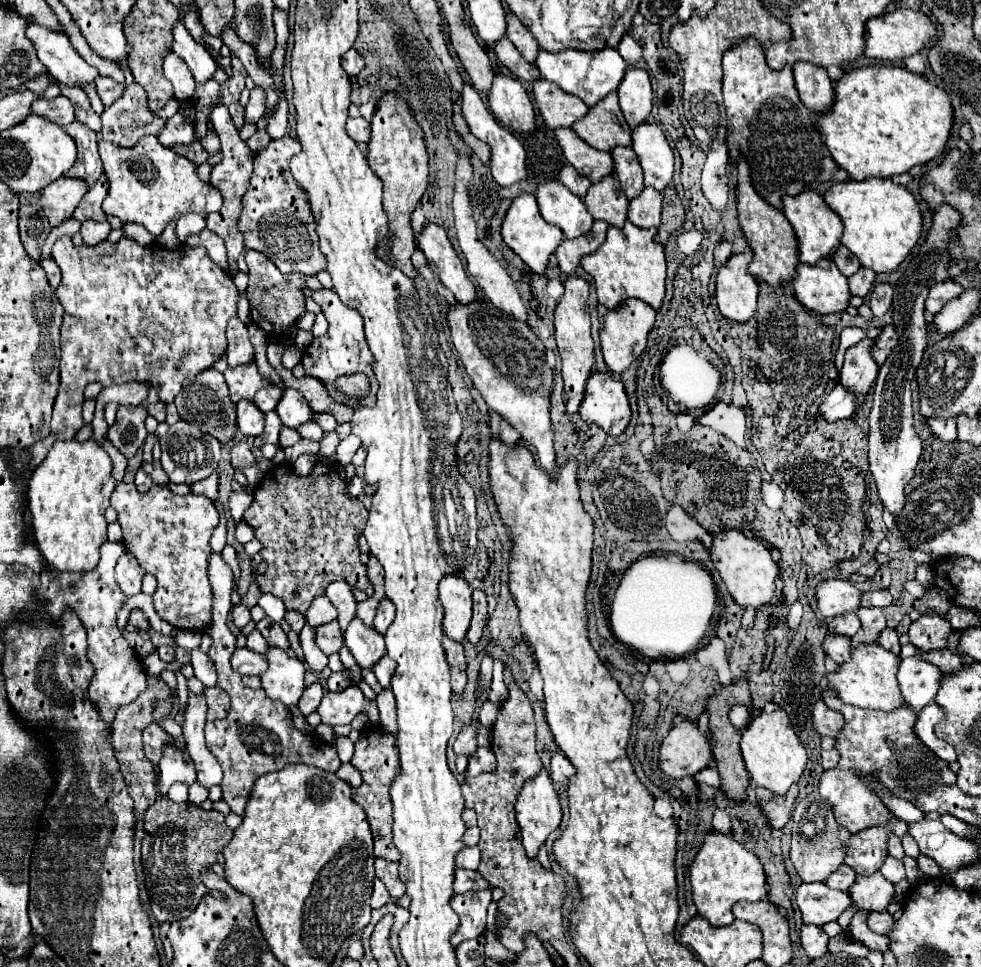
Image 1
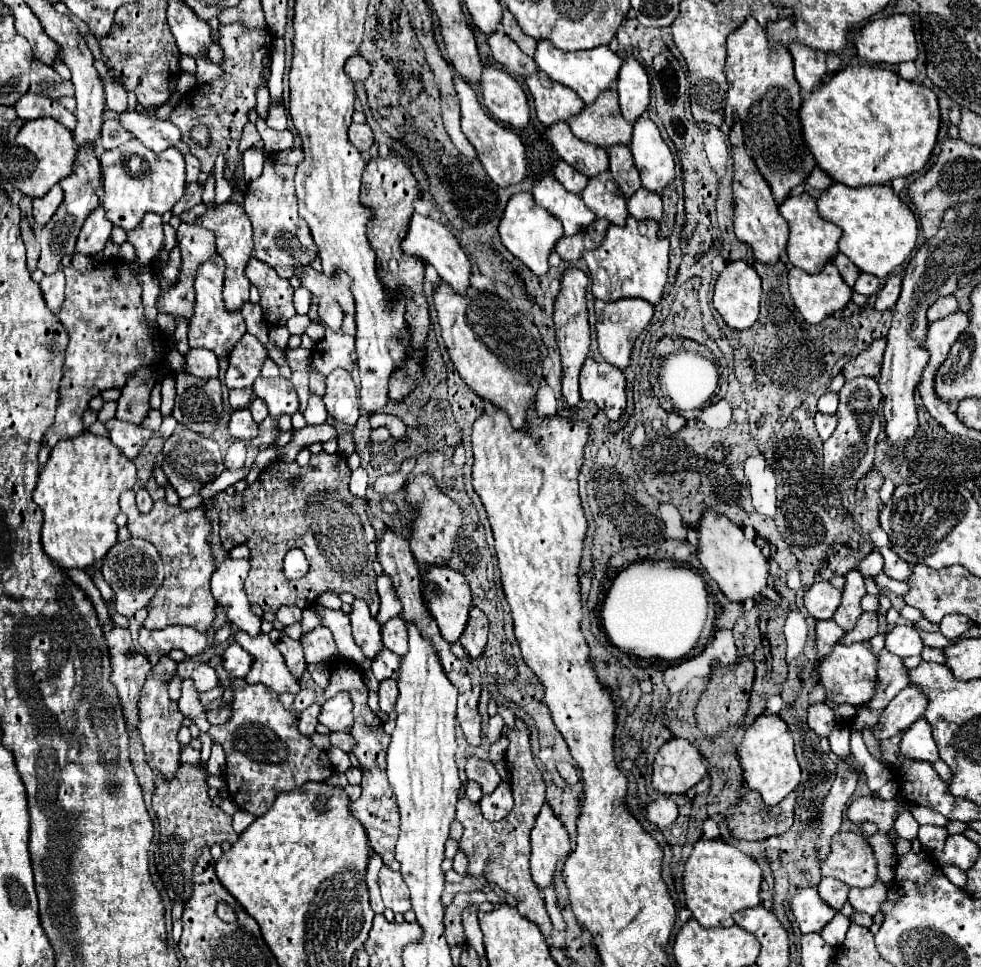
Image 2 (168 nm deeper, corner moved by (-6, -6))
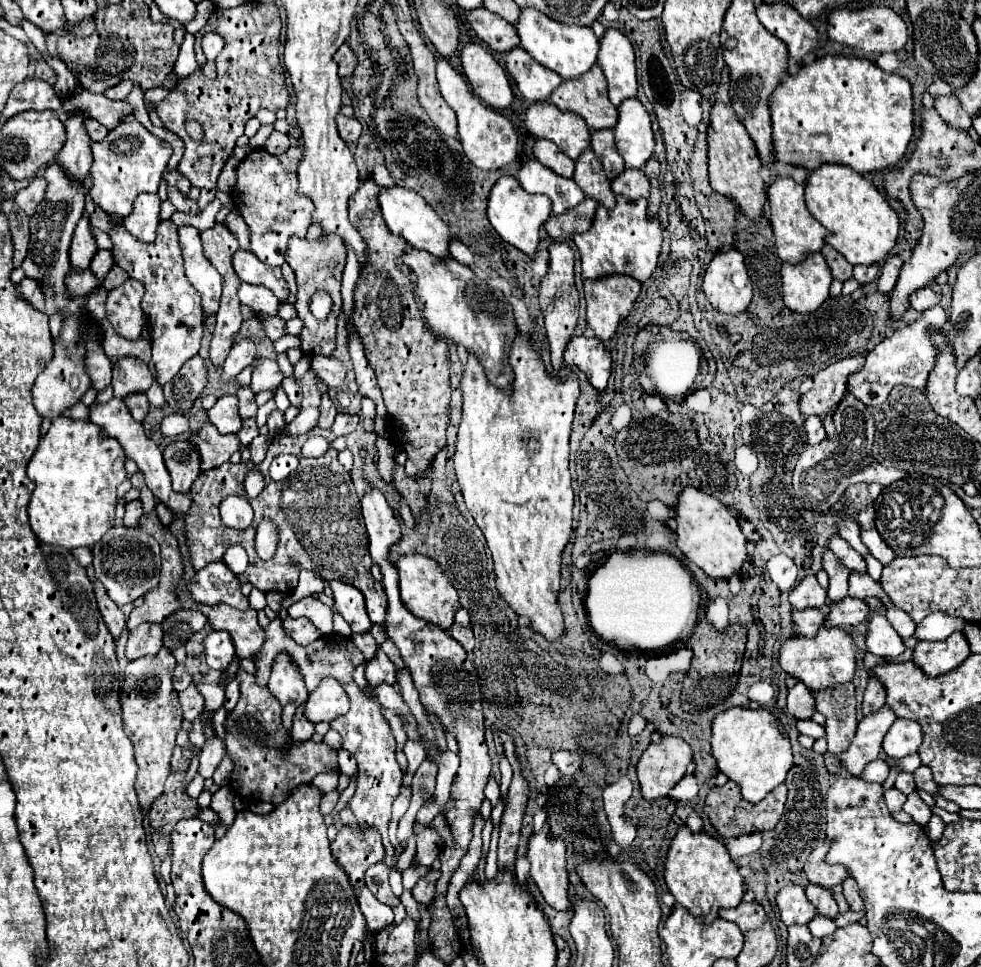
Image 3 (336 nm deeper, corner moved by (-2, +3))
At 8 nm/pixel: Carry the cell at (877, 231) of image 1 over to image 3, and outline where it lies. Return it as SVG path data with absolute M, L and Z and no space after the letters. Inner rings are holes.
M822 165L818 171L812 171L806 183L806 205L832 231L826 243L840 251L852 265L880 265L896 245L900 231L898 213L870 179L850 167Z

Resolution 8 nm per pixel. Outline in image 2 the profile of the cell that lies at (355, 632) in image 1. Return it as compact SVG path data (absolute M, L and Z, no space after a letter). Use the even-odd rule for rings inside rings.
M356 598L352 602L350 624L352 624L354 642L362 648L362 652L366 654L366 658L374 658L384 648L382 634L380 634L380 624L370 614L366 602L360 600L360 598Z

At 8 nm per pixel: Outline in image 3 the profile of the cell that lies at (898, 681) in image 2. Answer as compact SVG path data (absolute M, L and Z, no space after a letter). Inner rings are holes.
M870 675L868 677L868 687L864 691L864 703L862 703L864 715L878 711L884 703L886 703L886 689L884 689L884 685L878 677Z

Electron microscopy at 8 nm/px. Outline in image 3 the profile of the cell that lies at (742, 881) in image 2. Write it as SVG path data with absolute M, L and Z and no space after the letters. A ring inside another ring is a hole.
M688 827L678 829L668 849L664 879L674 899L694 917L704 917L704 921L714 921L720 907L734 907L744 895L744 879L740 877L738 865L732 861L726 845L704 831L694 833Z

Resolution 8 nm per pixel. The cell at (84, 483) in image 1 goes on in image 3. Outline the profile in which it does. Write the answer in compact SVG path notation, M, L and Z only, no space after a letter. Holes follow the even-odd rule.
M68 417L54 419L48 433L40 439L34 457L28 463L28 477L36 483L28 505L30 527L36 533L36 537L44 543L60 545L68 551L96 545L106 535L106 531L114 527L114 509L118 501L116 487L126 479L124 461L126 455L118 441L108 437L92 421L74 421Z

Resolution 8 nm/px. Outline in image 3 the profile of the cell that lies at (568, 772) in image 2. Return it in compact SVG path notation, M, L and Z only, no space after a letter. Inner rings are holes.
M554 751L552 753L552 763L564 773L564 775L574 775L580 767L580 755L574 751Z

